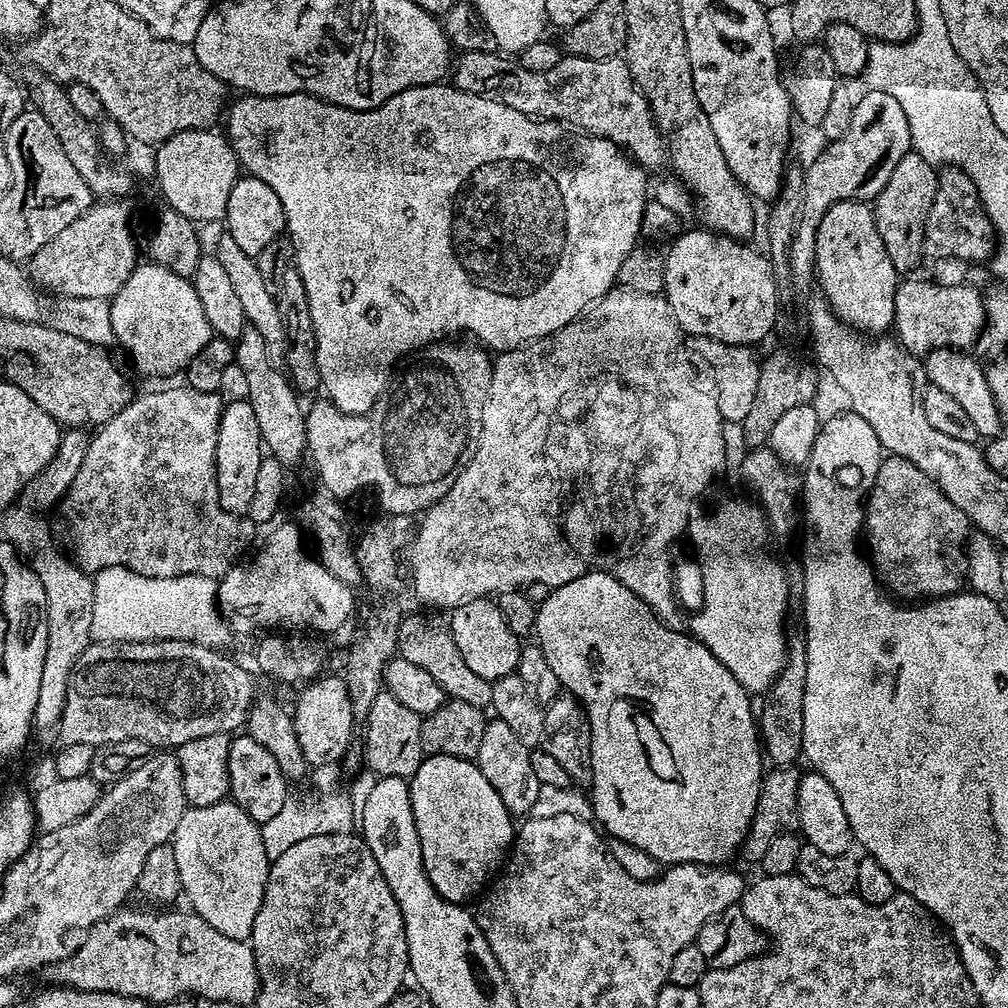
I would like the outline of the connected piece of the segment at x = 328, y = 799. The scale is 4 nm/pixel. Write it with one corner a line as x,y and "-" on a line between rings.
334,762
312,768
310,780
313,780
320,788
340,788
343,786
342,789
332,793
322,792
318,796
318,800
313,803
304,804
296,796
289,797
281,810
278,810
273,818
261,825
260,836
263,838
263,848
266,850
270,862
280,858
284,851
290,850
291,846
302,841
303,838
318,834
353,833
355,831
356,809
351,800
349,789
345,787
346,782
342,780
340,767
338,762

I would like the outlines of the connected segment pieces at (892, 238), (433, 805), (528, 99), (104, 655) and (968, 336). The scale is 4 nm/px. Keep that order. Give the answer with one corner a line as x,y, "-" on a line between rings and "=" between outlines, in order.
908,152
894,166
894,174
890,174
890,182
876,196
871,205
874,222
878,226
878,234
882,238
882,246
886,246
886,254
890,254
890,262
894,262
897,273
912,274
925,259
924,231
930,214
930,206
936,193
937,169
926,158
916,152
=
428,756
410,777
410,787
414,822
422,846
426,874
443,900
467,905
468,899
471,896
479,897
489,881
501,871
514,839
514,817
506,810
502,798
498,798
498,790
486,782
482,770
471,760
459,760
453,756
=
461,51
459,55
455,57
454,67
450,72
450,80
455,87
462,89
464,92
469,92
470,94
478,94
479,96
485,96
490,98
494,102
502,102
502,106
510,106
510,110
518,110
522,114
527,116
534,116
538,120
554,120
565,126
571,126
573,129
579,130
589,136
605,136
610,142
619,144
637,164
643,166
645,169
653,170
656,168
666,156
666,149
663,140
660,138
660,132
656,129
656,124
652,120
652,111
648,105
648,100
645,96
640,93
640,87
634,82
634,78
630,74
627,63
620,56
612,56
609,60
591,60
585,56
570,56
565,55
558,62
558,66
553,66
551,70
546,70
542,74
534,74
530,70
526,70
520,65
515,59
505,58
503,55
492,53
472,53
=
129,640
127,642
93,642
88,649
78,658
78,662
72,671
70,686
66,690
66,706
62,710
62,718
58,735
64,744
113,744
114,742
126,742
126,738
138,738
152,745
156,750
176,750
180,745
190,742
194,738
206,738
206,734
218,734
219,732
235,733
245,727
248,712
252,709
252,701
257,699
256,684
252,676
244,668
239,668
230,657
224,656
223,651
207,648
201,644
195,644
189,640
=
904,278
896,285
896,297
894,298
894,336
901,348
908,352
914,353
921,358
928,355
929,352
938,350
939,348
955,348
957,350
971,349
971,344
975,345
979,341
986,327
986,300
976,288
971,288
968,284
931,284
928,280
912,280
916,278

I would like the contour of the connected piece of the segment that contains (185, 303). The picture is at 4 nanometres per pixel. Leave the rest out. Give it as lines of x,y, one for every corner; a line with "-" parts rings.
147,262
137,265
121,290
112,297
112,330
119,347
123,347
132,358
137,370
144,376
166,378
185,371
194,356
214,338
212,327
204,314
202,302
198,299
191,281
163,264

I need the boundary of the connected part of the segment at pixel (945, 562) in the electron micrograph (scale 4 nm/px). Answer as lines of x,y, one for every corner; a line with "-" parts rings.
885,455
876,482
868,492
863,535
877,577
893,597
908,602
953,596
968,578
968,519
914,462

